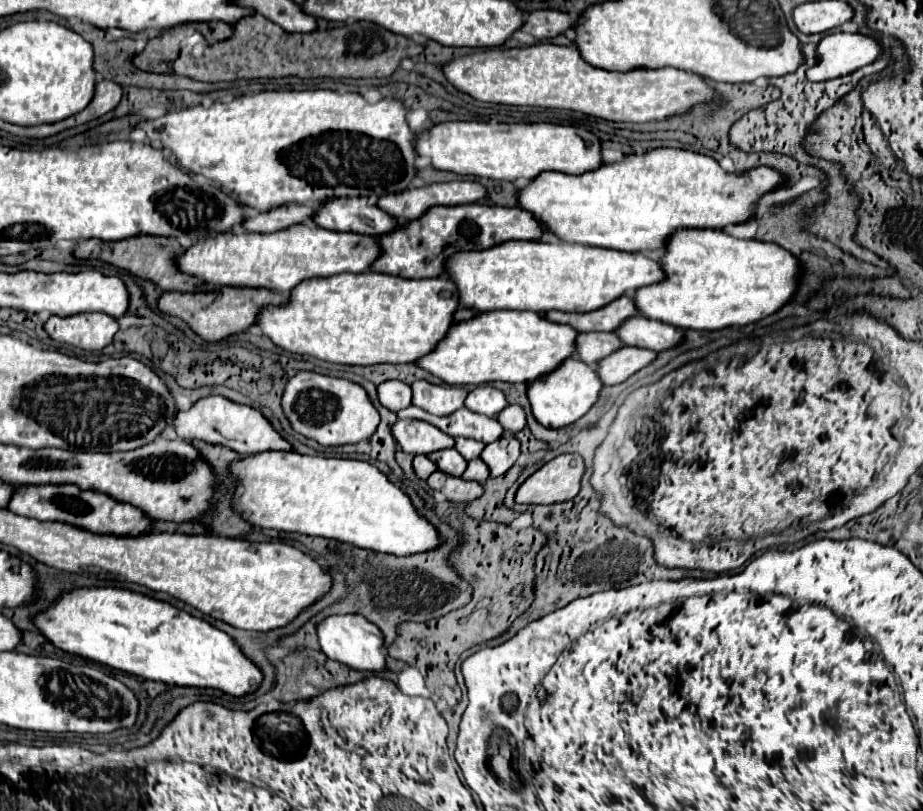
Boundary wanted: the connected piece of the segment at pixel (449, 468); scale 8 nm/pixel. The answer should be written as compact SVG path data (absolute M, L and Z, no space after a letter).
M454 448L432 452L428 458L438 466L438 470L442 470L450 476L462 476L462 472L466 470L466 460Z

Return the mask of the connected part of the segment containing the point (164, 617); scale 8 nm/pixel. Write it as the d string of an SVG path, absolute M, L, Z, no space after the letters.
M92 586L92 588L68 590L60 594L60 598L52 602L44 612L38 612L32 622L36 630L56 648L146 680L156 680L176 686L216 688L232 696L242 696L256 690L262 680L262 672L240 652L240 648L234 644L234 640L228 634L220 632L218 628L214 628L210 622L202 618L194 618L188 612L178 610L168 602L154 600L126 588Z

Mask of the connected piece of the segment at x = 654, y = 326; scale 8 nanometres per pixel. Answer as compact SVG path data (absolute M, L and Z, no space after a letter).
M636 316L634 320L626 320L626 324L618 328L616 336L622 336L622 340L626 340L626 346L638 346L660 352L676 346L682 340L682 330L658 320Z

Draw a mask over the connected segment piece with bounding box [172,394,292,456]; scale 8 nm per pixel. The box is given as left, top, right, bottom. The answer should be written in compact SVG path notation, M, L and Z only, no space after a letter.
M206 396L194 402L188 410L180 410L174 414L172 426L182 440L204 440L208 444L228 446L242 456L258 454L262 450L292 450L292 446L272 430L270 422L254 408L236 404L224 396Z

